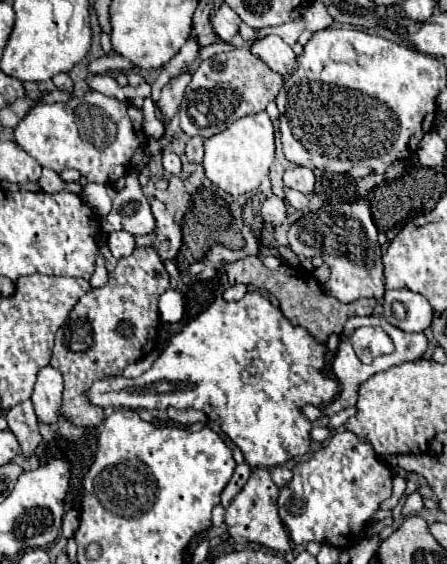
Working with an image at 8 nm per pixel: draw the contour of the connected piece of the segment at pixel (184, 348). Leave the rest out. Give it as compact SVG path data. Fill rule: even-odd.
M253 291L235 303L223 299L213 301L169 341L161 357L141 377L127 379L123 375L105 375L103 379L93 381L85 391L85 397L91 405L101 409L167 409L169 405L177 409L201 409L211 421L219 423L223 433L227 433L243 451L251 469L271 469L309 451L309 431L313 425L299 409L307 403L323 407L333 401L337 391L337 381L325 373L325 345L315 341L303 327L293 327L281 311L269 303L269 299L259 291Z

